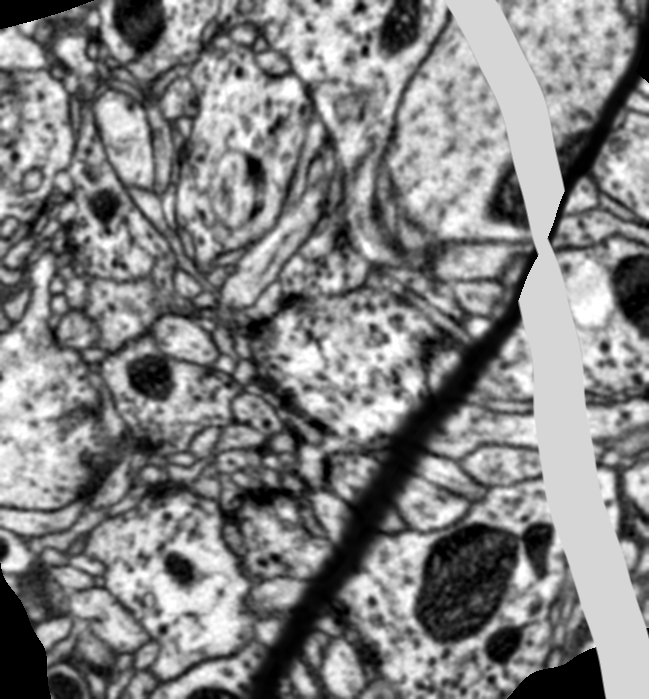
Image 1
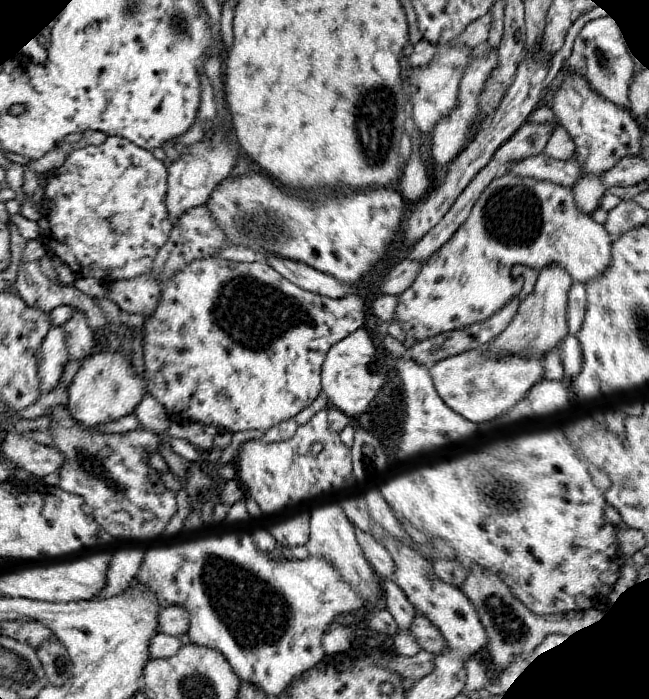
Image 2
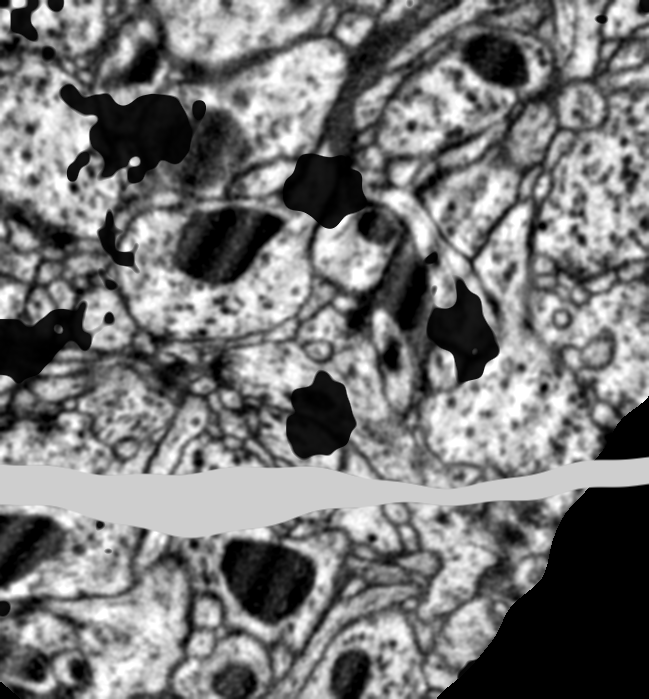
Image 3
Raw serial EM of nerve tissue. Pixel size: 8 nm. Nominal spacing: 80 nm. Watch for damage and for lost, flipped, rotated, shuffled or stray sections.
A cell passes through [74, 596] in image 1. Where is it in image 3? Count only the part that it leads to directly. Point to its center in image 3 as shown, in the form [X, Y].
[238, 671]

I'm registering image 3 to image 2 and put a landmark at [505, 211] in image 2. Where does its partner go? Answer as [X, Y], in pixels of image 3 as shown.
[482, 51]

